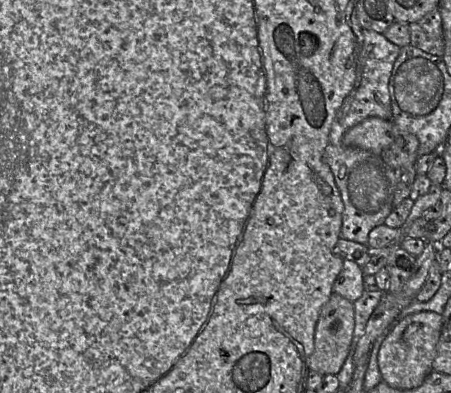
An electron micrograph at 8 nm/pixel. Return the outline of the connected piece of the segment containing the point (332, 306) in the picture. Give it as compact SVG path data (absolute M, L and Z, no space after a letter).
M332 293L320 311L315 329L314 352L307 361L309 371L324 375L337 375L350 350L354 331L354 304L346 298Z

